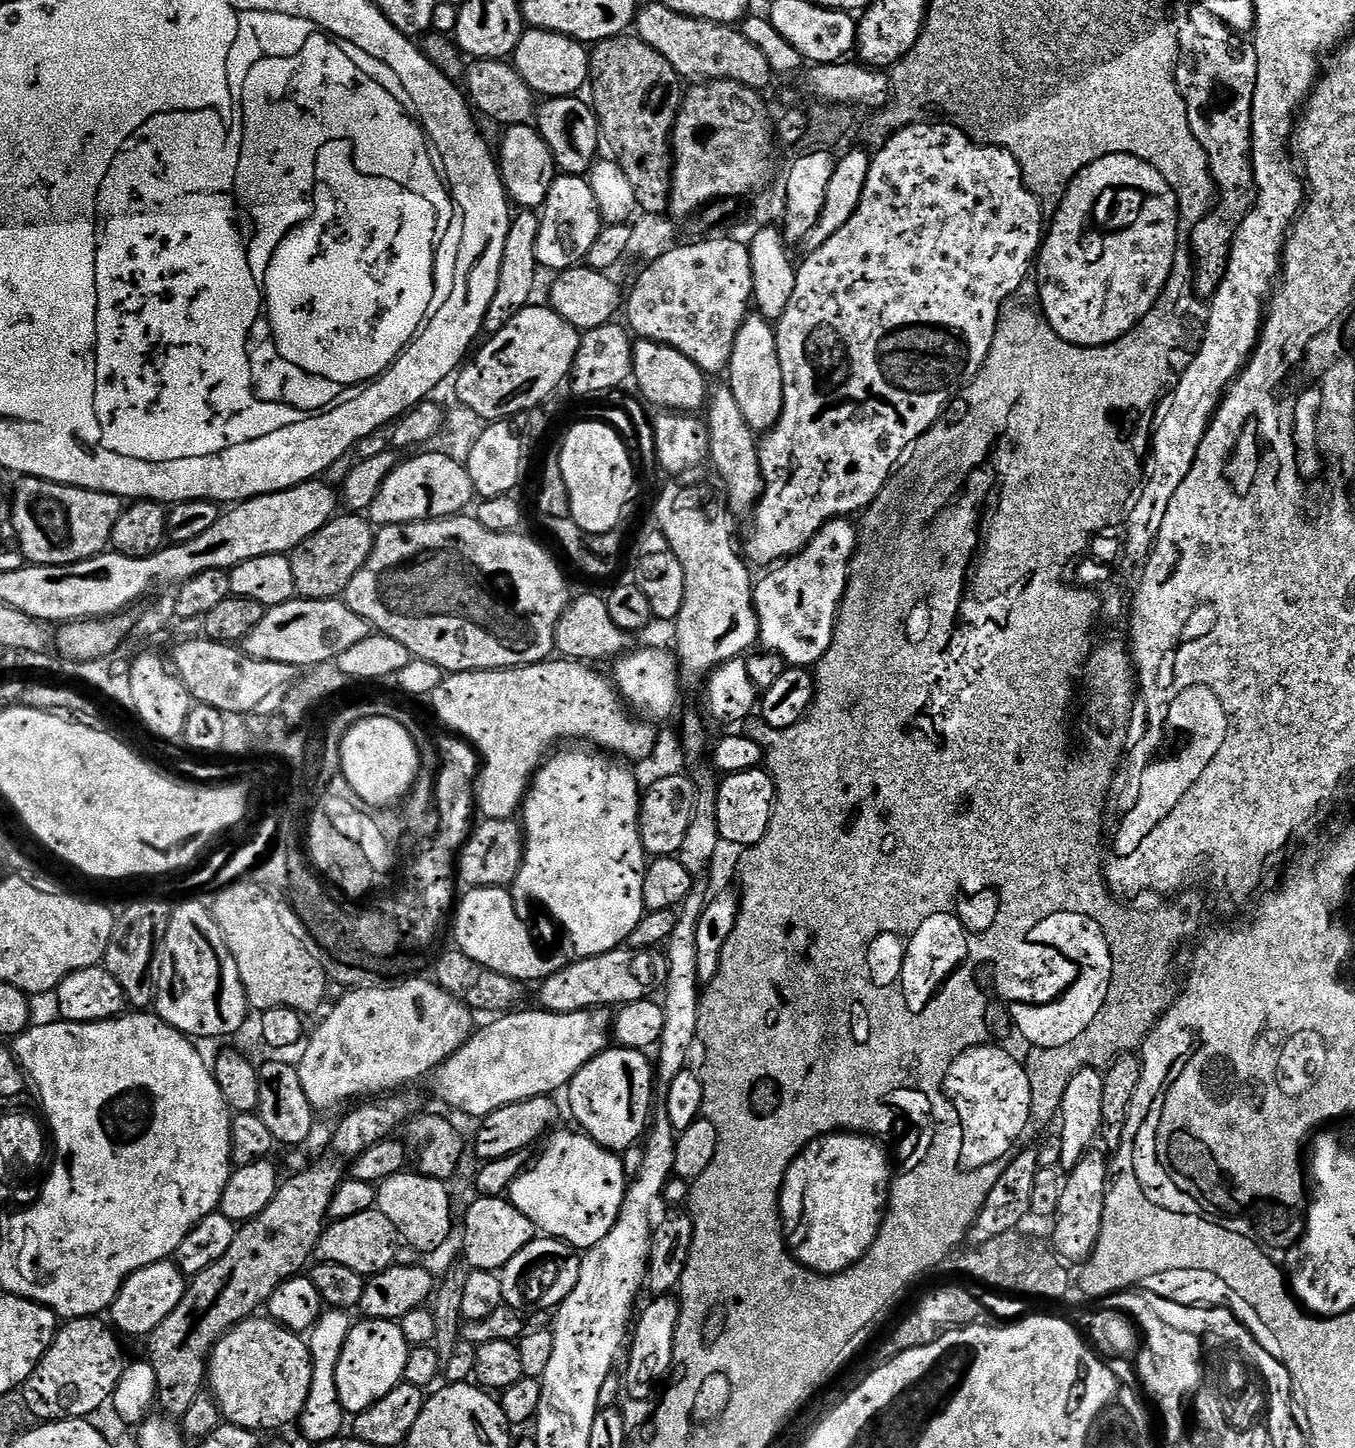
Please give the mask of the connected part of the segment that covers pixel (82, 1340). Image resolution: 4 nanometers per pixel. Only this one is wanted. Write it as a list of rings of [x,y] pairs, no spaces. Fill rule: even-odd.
[[[100,1318],[70,1320],[57,1331],[46,1354],[22,1385],[25,1406],[33,1417],[37,1416],[37,1421],[92,1418],[104,1403],[107,1405],[113,1399],[126,1358],[120,1353],[117,1333],[102,1321]]]

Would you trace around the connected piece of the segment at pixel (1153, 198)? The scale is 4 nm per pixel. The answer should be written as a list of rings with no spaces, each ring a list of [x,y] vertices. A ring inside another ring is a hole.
[[[1110,154],[1106,158],[1098,158],[1094,162],[1090,162],[1090,166],[1083,168],[1072,179],[1072,184],[1066,190],[1060,207],[1056,209],[1047,225],[1046,235],[1043,237],[1038,253],[1038,272],[1040,268],[1038,295],[1040,307],[1044,309],[1044,316],[1050,322],[1050,326],[1063,340],[1082,348],[1103,348],[1105,344],[1121,340],[1152,309],[1154,302],[1164,289],[1164,283],[1170,278],[1174,266],[1174,254],[1181,243],[1180,227],[1182,227],[1180,203],[1176,192],[1157,168],[1150,166],[1144,160],[1139,160],[1137,156],[1127,156],[1126,154]]]

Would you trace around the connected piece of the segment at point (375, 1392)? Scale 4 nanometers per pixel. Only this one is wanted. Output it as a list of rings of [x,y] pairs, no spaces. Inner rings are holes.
[[[367,1318],[353,1323],[350,1334],[346,1338],[346,1346],[342,1346],[342,1358],[338,1358],[338,1398],[342,1402],[345,1413],[355,1414],[374,1406],[394,1386],[404,1379],[406,1358],[410,1345],[402,1334],[399,1323],[395,1320],[370,1320]]]

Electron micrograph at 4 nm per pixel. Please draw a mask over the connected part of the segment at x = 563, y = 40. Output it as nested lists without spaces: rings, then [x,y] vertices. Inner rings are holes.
[[[529,27],[520,36],[514,53],[514,67],[532,91],[541,97],[575,96],[590,80],[590,52],[579,40],[557,32]]]

